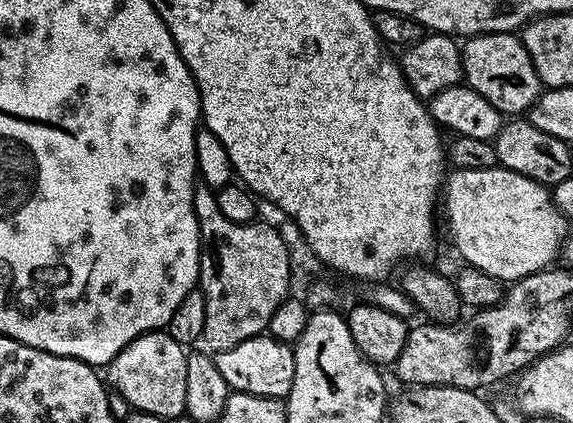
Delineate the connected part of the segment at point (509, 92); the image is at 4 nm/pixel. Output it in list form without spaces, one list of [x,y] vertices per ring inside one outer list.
[[[493,32],[492,34],[472,34],[462,43],[463,82],[481,92],[493,108],[505,116],[523,116],[539,101],[545,87],[525,52],[525,44],[518,33]]]

